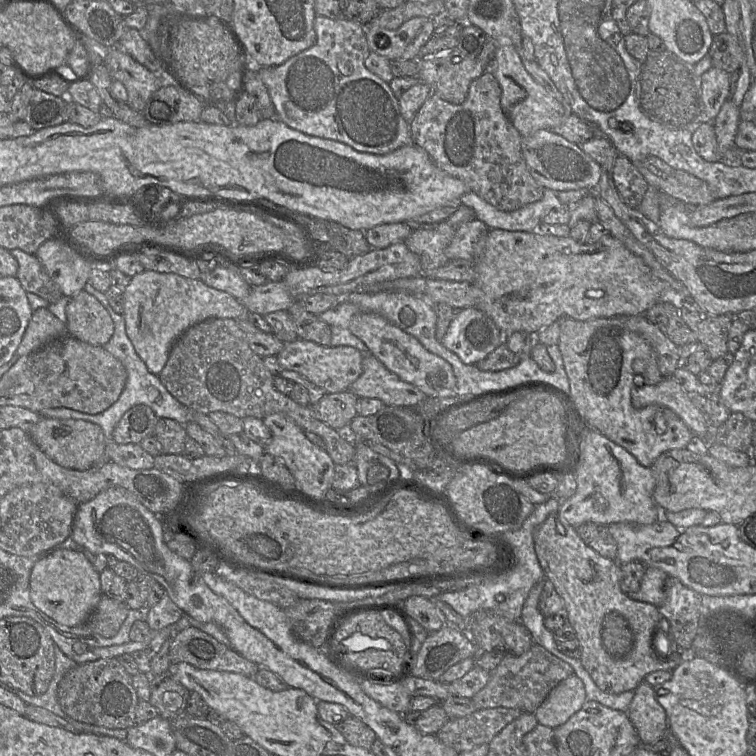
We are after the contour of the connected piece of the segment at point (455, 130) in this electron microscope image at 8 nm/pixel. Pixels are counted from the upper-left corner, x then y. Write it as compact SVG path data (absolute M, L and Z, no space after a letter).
M491 72L469 87L462 104L452 104L435 93L410 122L414 143L423 148L444 172L462 180L470 192L501 211L514 211L537 202L545 188L536 182L522 154L522 136L501 108L501 88Z

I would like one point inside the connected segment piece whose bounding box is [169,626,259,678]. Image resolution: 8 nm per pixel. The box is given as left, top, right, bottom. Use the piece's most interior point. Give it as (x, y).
(193, 646)

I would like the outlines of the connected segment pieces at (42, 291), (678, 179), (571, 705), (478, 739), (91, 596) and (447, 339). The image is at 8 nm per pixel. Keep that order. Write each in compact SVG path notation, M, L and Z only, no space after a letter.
M13 249L10 252L18 262L16 278L26 292L36 294L50 304L63 296L59 286L47 274L35 255L20 249Z
M647 156L632 163L650 186L689 207L706 205L715 200L705 181L686 171L672 168L656 156Z
M573 673L550 691L534 714L539 724L556 728L567 722L586 701L584 684Z
M514 708L477 709L467 716L450 718L436 736L458 753L469 751L489 744L497 733L521 714L521 710Z
M70 549L56 550L36 562L31 570L31 601L40 611L60 624L85 624L102 596L99 574L82 552Z
M477 307L456 312L441 343L467 365L476 365L493 352L505 335L493 320Z

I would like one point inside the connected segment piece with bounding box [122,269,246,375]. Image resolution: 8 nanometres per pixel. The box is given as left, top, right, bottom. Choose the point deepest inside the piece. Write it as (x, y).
(159, 307)

